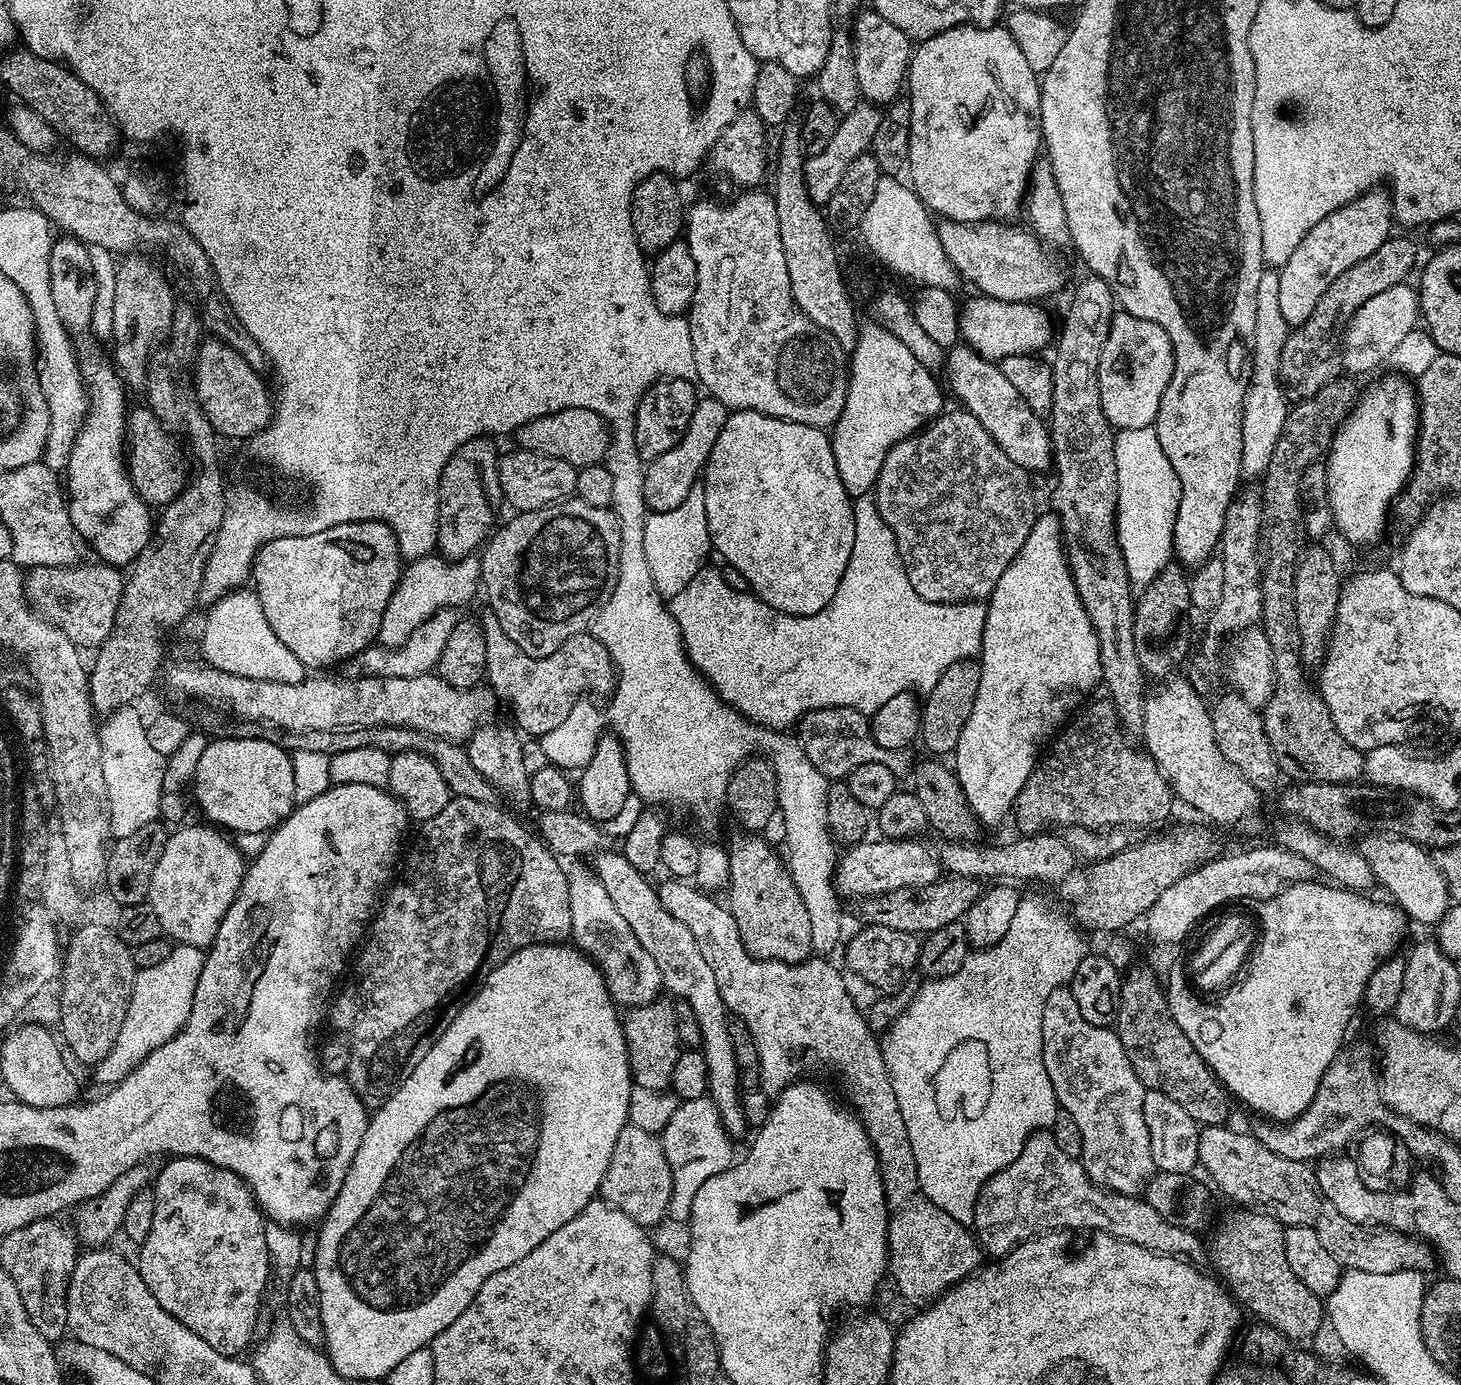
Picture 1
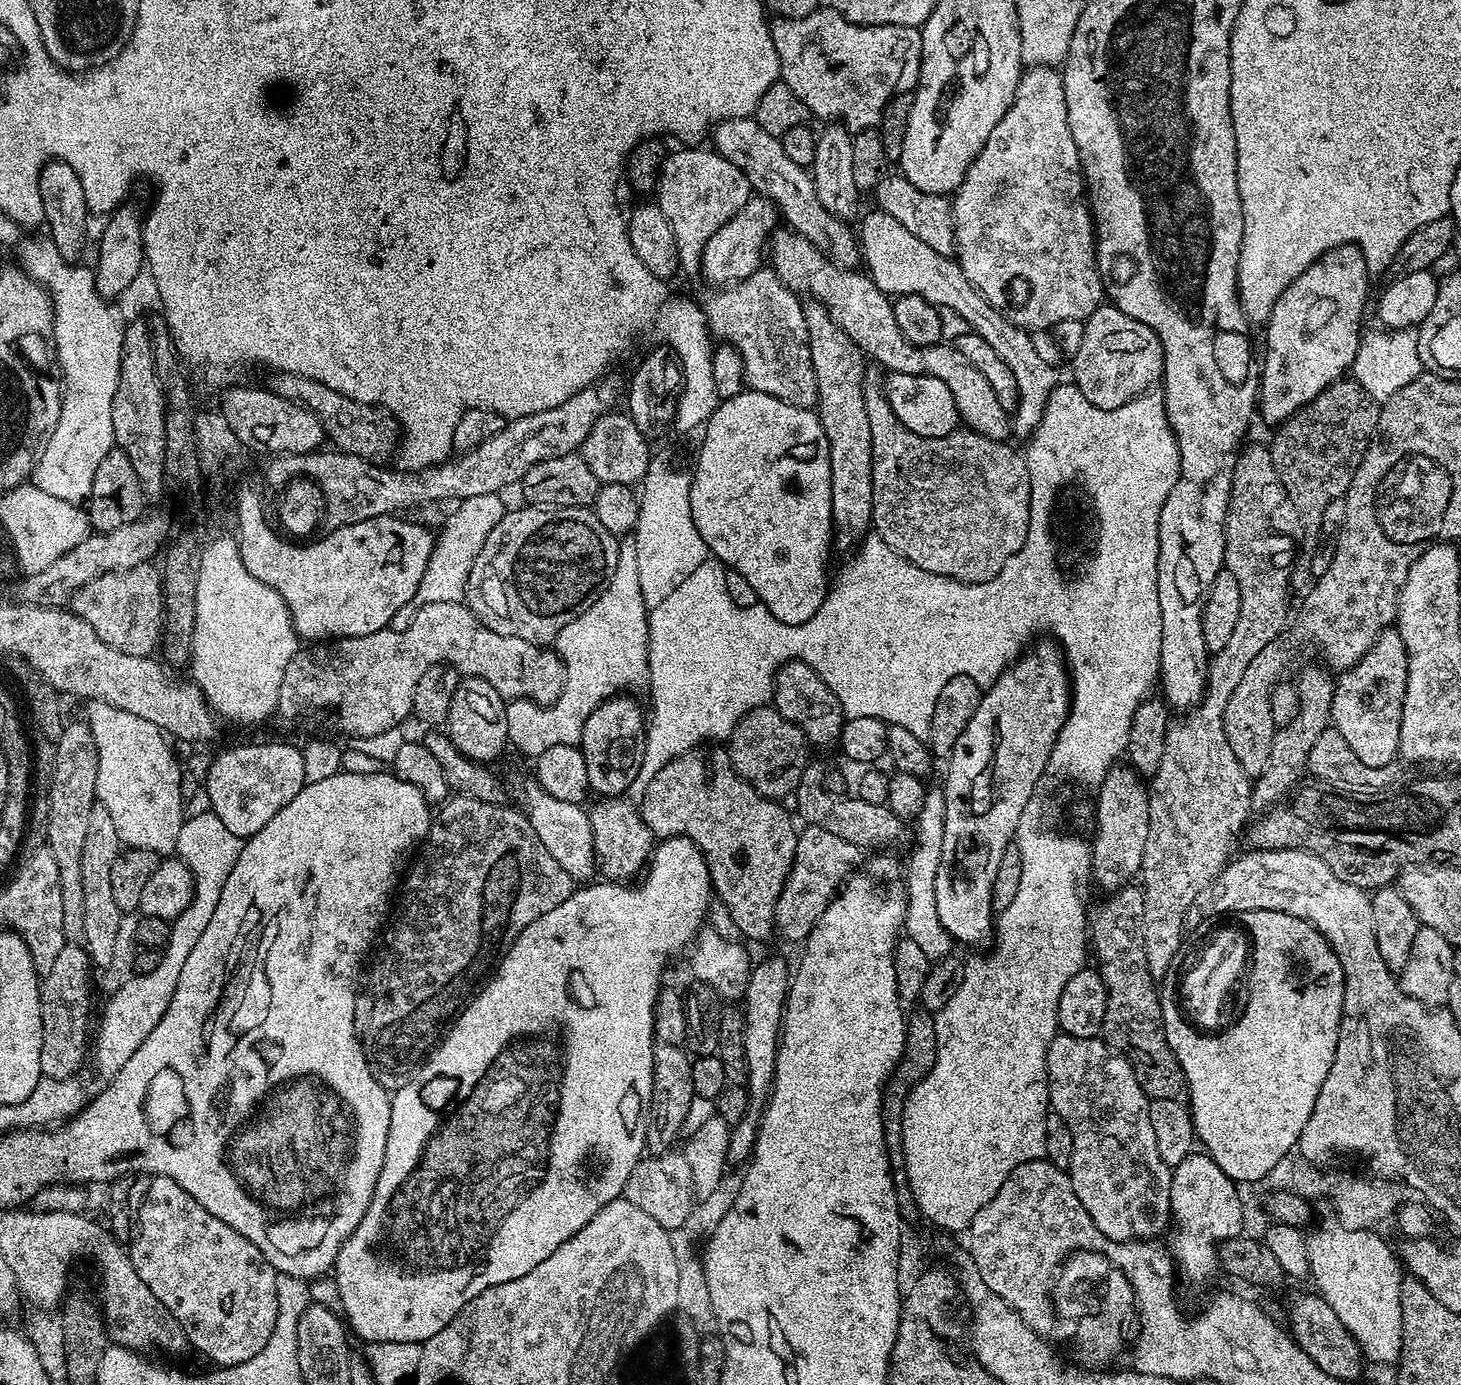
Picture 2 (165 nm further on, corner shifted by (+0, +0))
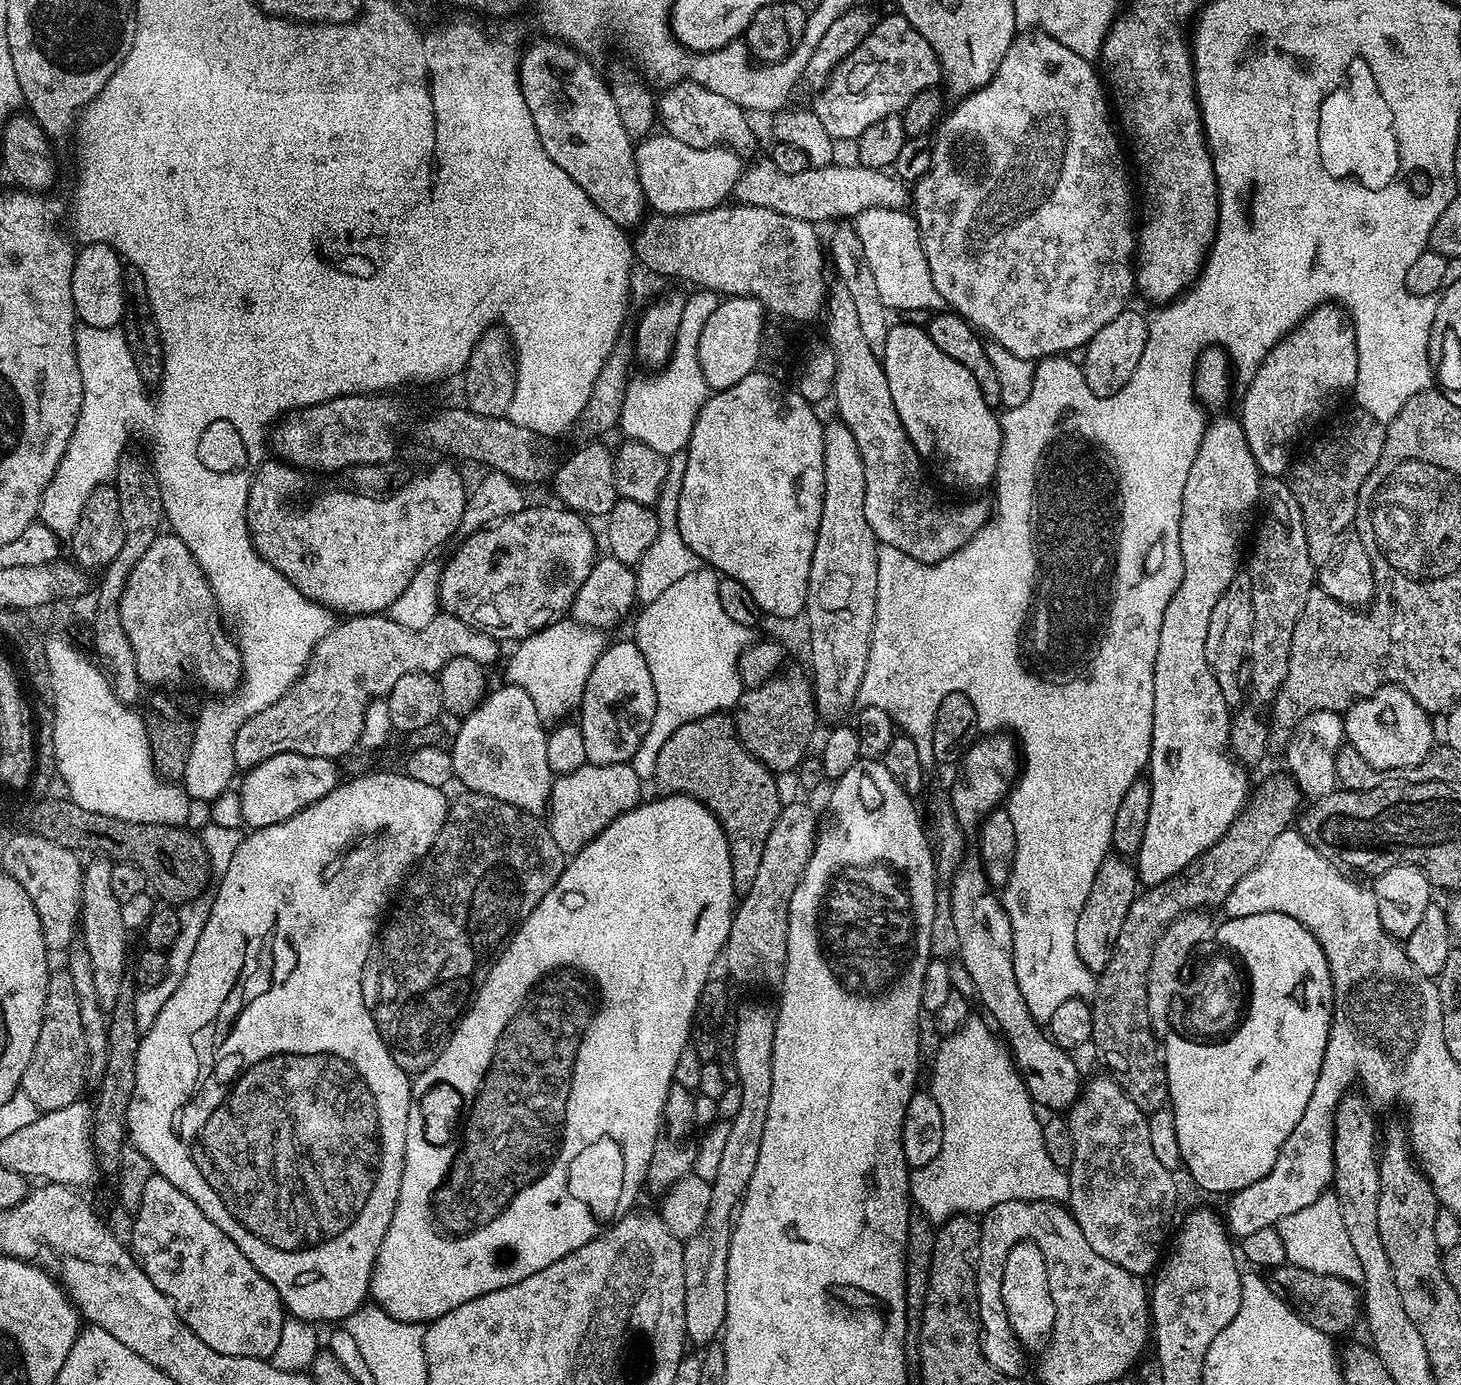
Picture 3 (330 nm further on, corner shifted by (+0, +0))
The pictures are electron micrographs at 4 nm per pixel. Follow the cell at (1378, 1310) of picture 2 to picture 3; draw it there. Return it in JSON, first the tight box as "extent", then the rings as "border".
{"extent":[1278,1191,1363,1286],"border":[[[1335,1191],[1323,1192],[1310,1206],[1298,1210],[1298,1214],[1290,1214],[1282,1218],[1278,1225],[1282,1242],[1288,1246],[1288,1255],[1302,1270],[1314,1270],[1314,1274],[1322,1274],[1326,1271],[1324,1264],[1319,1264],[1320,1247],[1324,1244],[1324,1228],[1332,1228],[1336,1235],[1336,1265],[1330,1268],[1333,1276],[1348,1280],[1357,1286],[1363,1285],[1362,1265],[1358,1257],[1354,1255],[1354,1246],[1350,1243],[1350,1234],[1346,1234],[1346,1222],[1342,1218],[1342,1210],[1338,1206],[1338,1198]]]}

